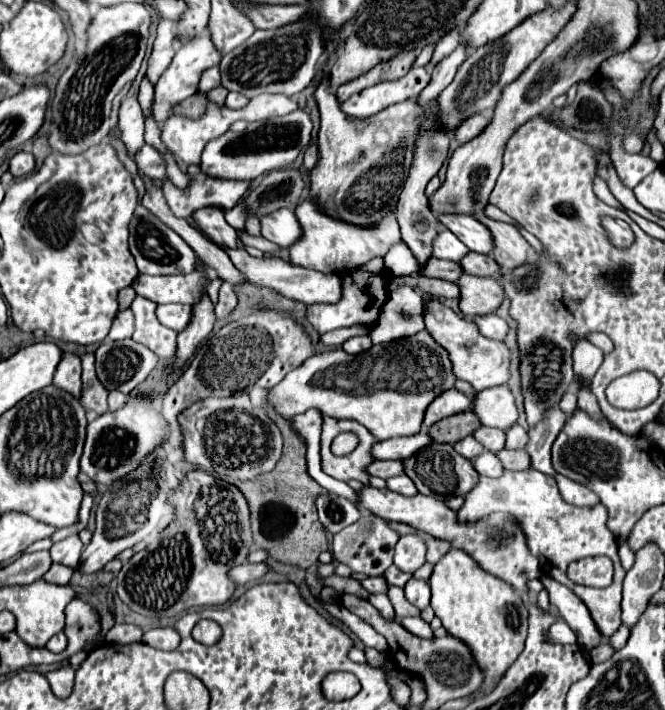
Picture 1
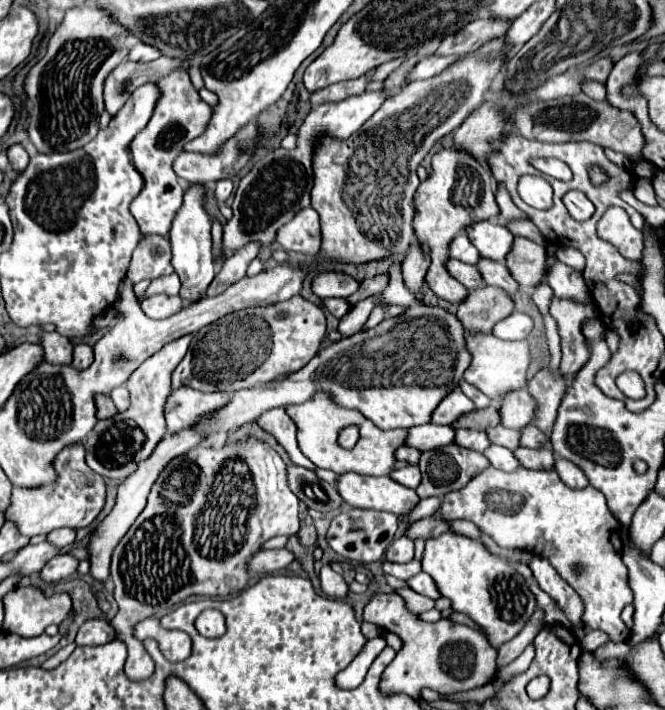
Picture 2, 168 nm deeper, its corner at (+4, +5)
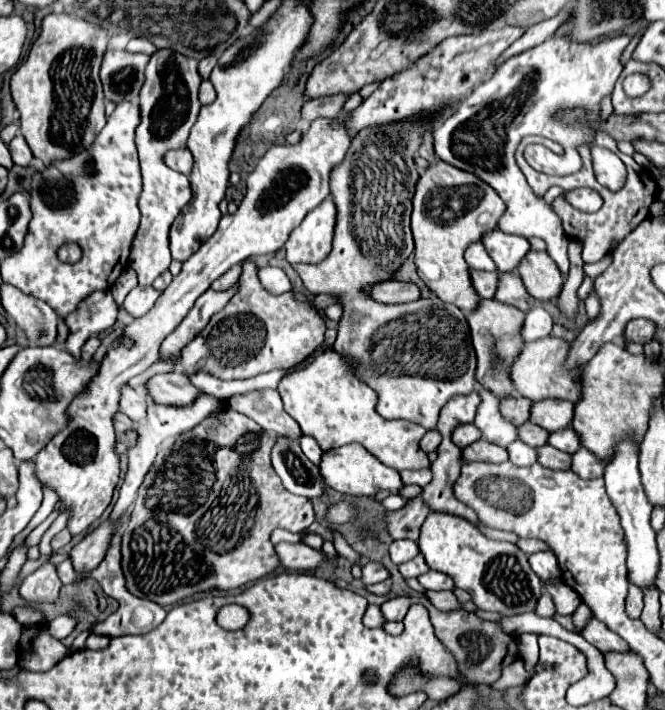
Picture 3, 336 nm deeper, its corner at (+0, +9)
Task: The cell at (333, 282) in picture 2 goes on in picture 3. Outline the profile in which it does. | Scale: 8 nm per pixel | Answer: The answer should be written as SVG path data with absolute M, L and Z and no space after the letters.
M390 280L390 282L380 282L378 286L370 286L370 296L382 304L404 304L418 300L420 290L412 282Z

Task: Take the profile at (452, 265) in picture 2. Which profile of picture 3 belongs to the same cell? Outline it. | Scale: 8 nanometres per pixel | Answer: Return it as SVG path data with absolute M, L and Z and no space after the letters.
M470 270L470 276L472 276L472 284L480 298L494 298L494 292L498 286L498 272Z

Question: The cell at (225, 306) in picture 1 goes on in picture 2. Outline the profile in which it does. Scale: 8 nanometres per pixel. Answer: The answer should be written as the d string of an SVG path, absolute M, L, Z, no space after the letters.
M252 240L246 246L242 246L236 254L232 254L230 258L226 258L222 270L216 274L216 278L210 284L210 290L206 294L208 296L218 296L228 286L232 286L236 280L244 278L246 276L246 270L248 270L248 264L258 256L260 250L262 250L262 244L256 242L256 240Z

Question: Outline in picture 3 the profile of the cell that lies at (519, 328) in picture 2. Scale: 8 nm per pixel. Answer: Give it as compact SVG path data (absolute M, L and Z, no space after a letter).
M540 304L532 306L530 312L526 314L524 328L522 328L524 340L534 342L534 340L550 336L550 332L552 332L552 316Z

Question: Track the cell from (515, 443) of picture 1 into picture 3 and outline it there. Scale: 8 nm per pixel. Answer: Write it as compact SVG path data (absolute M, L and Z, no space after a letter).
M558 430L550 434L550 446L564 450L568 454L574 454L580 448L580 436L574 430Z

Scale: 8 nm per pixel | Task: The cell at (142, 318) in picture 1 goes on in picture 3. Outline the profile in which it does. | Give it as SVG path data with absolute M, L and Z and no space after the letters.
M156 50L150 56L146 66L146 82L140 90L140 118L142 122L136 128L136 146L140 154L144 190L140 194L140 228L132 242L130 252L130 266L136 270L138 284L150 286L162 272L170 266L170 248L166 242L166 234L170 230L170 222L180 214L180 210L190 200L190 182L184 174L166 168L162 162L162 154L166 150L186 146L186 138L190 128L194 126L202 104L198 102L198 88L200 88L200 74L198 62L190 60L174 50Z

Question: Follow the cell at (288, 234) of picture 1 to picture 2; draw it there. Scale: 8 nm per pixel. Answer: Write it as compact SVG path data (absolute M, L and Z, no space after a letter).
M304 208L276 234L276 244L280 248L306 256L316 256L320 252L320 242L320 220L314 208Z

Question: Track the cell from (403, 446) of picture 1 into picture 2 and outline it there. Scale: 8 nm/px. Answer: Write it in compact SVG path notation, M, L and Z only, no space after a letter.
M422 424L422 426L412 426L406 436L406 446L412 446L416 450L432 450L438 446L450 444L454 438L454 428L452 426L438 426L438 424Z

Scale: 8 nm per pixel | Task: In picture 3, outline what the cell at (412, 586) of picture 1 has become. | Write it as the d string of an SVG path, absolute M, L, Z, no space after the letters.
M426 572L422 574L422 578L418 578L420 584L426 588L426 590L454 590L454 580L448 576L448 574L442 574L442 572Z

